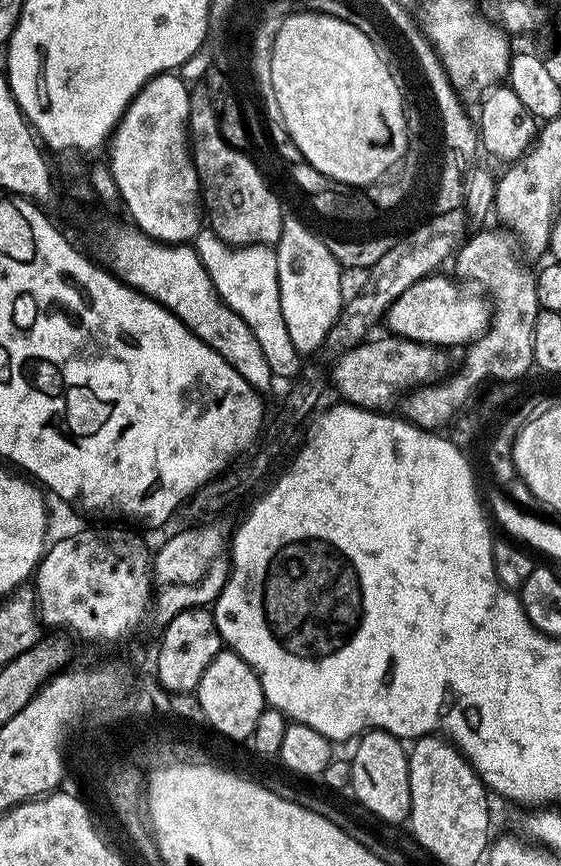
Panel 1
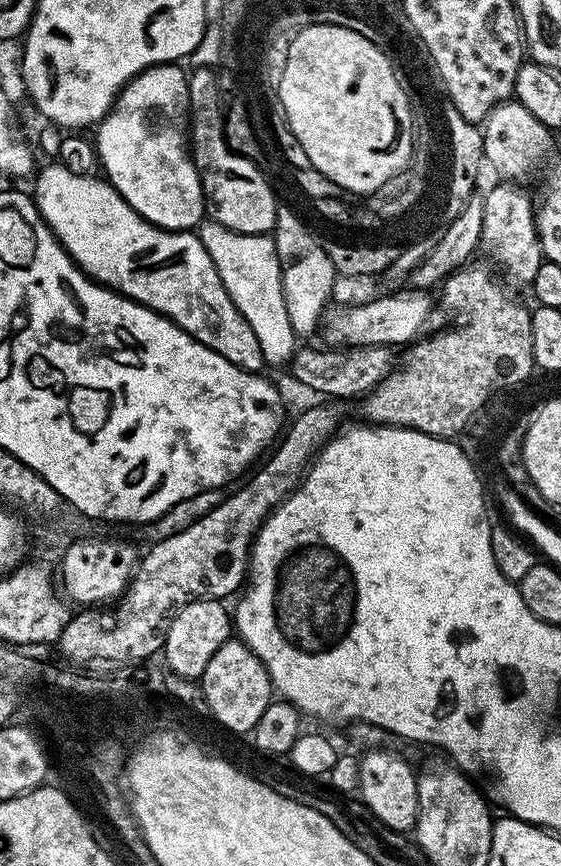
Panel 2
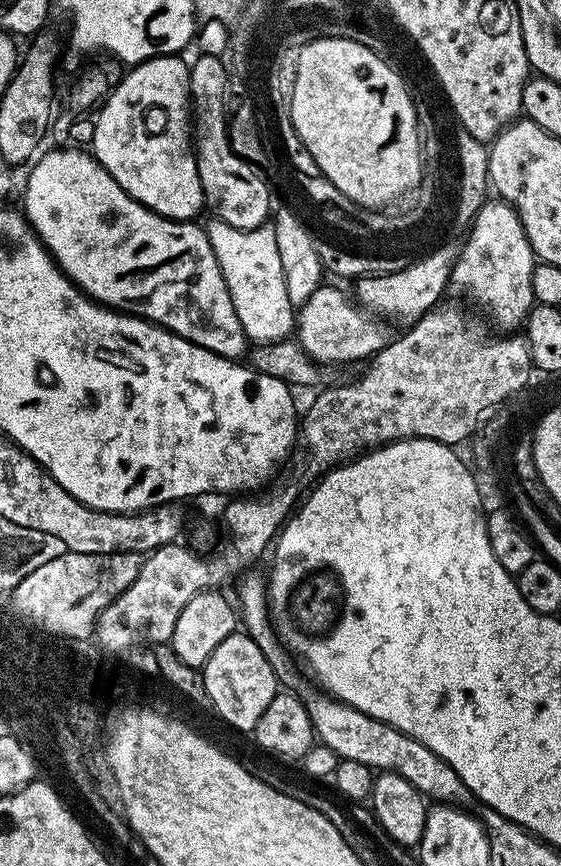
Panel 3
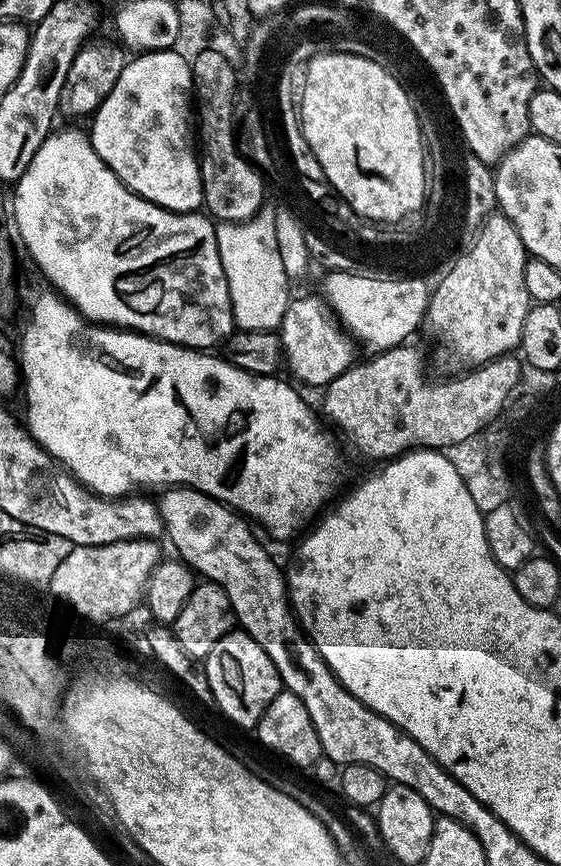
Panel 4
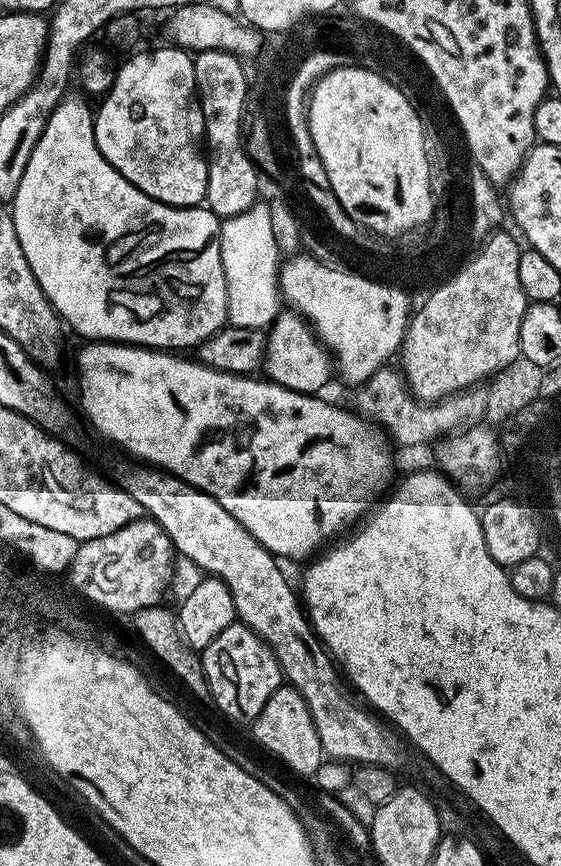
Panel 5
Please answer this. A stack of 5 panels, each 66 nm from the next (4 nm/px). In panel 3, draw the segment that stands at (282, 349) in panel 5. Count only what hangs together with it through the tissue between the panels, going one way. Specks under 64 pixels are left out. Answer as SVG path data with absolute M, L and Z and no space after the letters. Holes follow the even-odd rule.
M322 286L314 290L314 294L299 305L296 312L295 339L299 340L306 354L310 354L310 358L321 366L352 364L355 360L364 362L388 345L389 325L349 300L338 289Z

